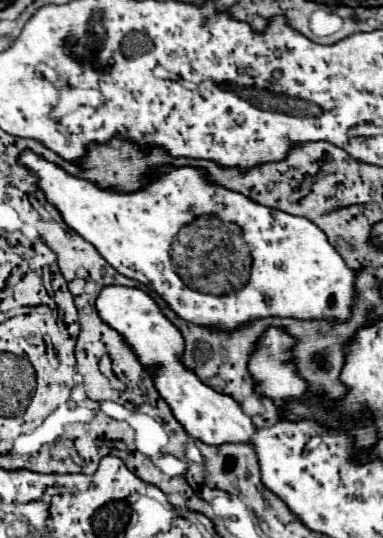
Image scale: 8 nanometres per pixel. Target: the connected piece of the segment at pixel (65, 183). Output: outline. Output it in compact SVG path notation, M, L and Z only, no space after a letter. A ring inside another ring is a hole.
M30 148L18 154L18 164L38 178L38 188L60 212L64 222L86 242L94 244L100 256L116 272L146 284L188 322L234 330L262 316L336 320L346 320L350 316L354 272L326 240L326 234L306 218L262 206L240 192L208 180L204 168L164 164L144 176L144 188L136 192L118 192L76 178ZM202 214L216 214L224 222L234 222L242 228L244 242L252 256L250 278L244 286L242 282L228 284L224 280L224 284L202 282L198 288L190 288L172 270L170 244L174 236L184 224Z

